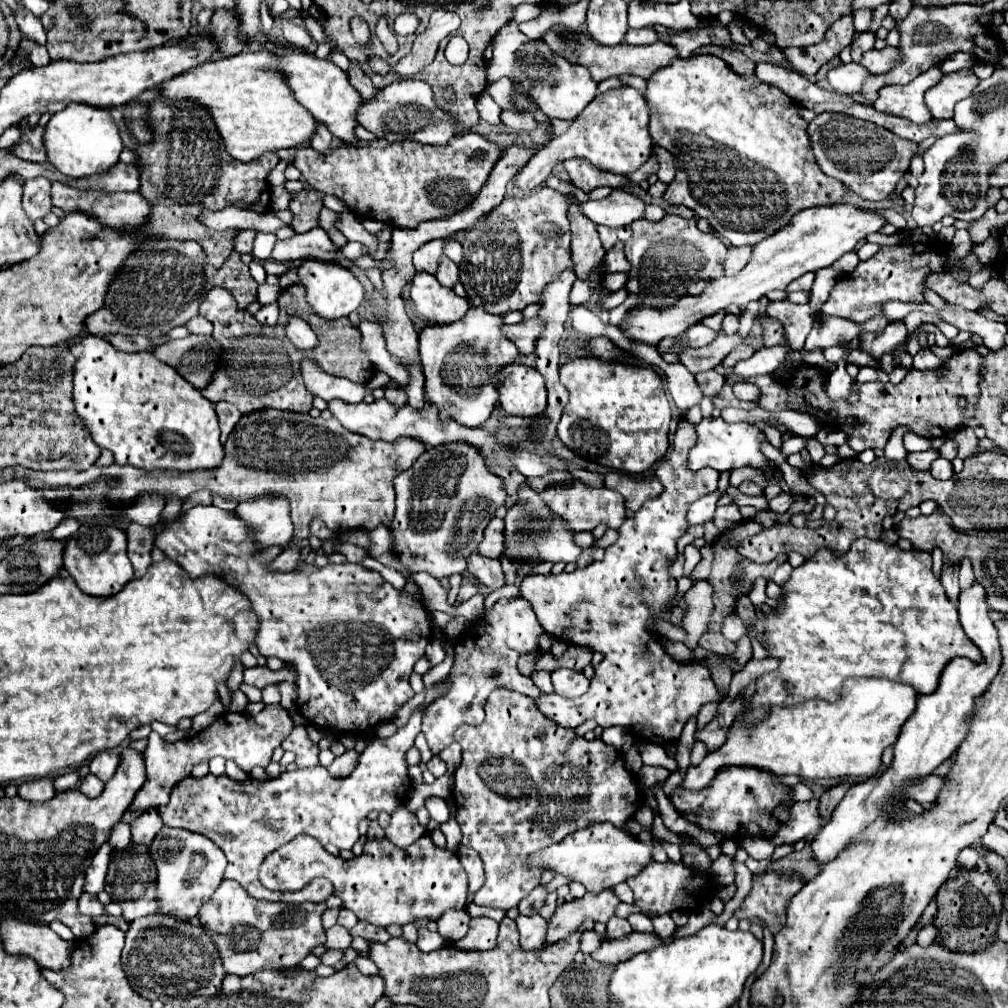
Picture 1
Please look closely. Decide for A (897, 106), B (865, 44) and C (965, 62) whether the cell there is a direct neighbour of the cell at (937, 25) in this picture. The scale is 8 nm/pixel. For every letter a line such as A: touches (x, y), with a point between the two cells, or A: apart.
A: touches (902, 84)
B: apart
C: touches (959, 52)

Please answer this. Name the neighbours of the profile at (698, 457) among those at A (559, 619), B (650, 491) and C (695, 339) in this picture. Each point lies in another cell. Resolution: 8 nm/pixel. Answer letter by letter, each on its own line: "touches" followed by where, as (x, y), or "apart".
A: touches (690, 449)
B: apart
C: apart

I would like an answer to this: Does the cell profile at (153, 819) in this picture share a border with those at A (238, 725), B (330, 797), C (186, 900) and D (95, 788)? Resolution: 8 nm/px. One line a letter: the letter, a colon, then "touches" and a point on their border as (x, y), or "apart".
A: touches (142, 812)
B: touches (160, 817)
C: touches (155, 836)
D: apart

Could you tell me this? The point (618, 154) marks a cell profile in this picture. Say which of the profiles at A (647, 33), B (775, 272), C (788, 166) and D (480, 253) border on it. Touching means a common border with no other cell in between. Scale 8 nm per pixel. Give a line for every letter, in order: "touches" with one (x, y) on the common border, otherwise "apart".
A: apart
B: apart
C: touches (649, 119)
D: touches (534, 189)

